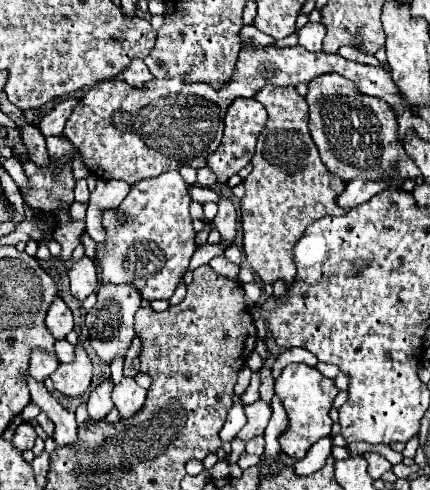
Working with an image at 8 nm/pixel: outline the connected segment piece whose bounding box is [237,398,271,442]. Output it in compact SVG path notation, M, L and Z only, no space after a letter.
M259 398L257 402L245 406L245 414L247 414L247 424L237 434L237 438L249 442L251 438L261 436L265 432L265 426L267 426L267 422L271 418L271 406Z

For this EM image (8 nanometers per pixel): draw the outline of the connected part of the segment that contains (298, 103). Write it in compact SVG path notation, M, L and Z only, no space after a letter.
M293 86L263 88L257 96L269 114L257 150L253 156L253 172L245 178L245 196L241 198L243 216L243 248L249 266L265 282L273 284L283 280L289 288L297 274L293 264L293 246L305 234L307 226L323 216L341 216L349 212L337 204L337 196L345 190L345 182L333 176L317 152L307 128L305 98Z

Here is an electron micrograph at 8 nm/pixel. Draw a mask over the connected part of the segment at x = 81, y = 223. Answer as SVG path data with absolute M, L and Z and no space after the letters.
M69 220L65 224L59 224L53 232L53 238L61 244L59 260L65 264L71 260L73 250L81 244L81 234L85 232L85 220Z

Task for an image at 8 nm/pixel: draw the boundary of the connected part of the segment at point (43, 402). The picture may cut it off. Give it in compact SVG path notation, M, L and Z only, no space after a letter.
M29 372L25 374L29 392L31 392L31 402L37 404L53 422L55 422L55 442L57 446L67 446L67 444L75 444L77 440L77 422L75 422L75 414L65 410L45 388L43 382L37 382L29 376Z

